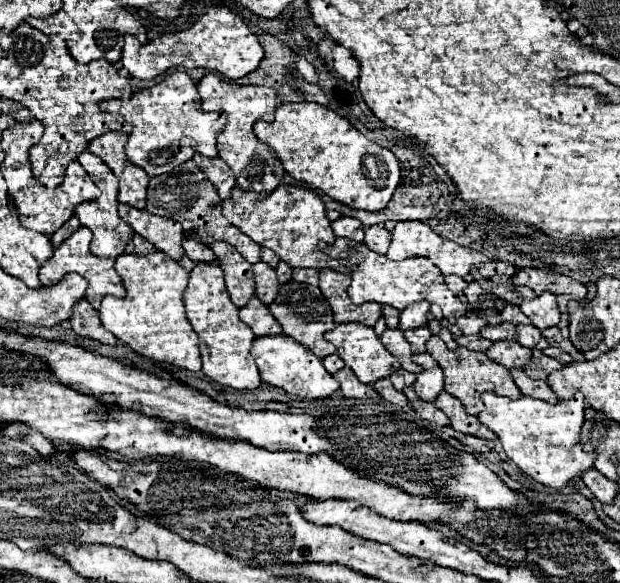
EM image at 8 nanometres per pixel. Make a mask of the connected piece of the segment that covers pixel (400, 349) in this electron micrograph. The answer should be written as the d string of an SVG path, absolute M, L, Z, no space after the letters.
M385 329L383 335L381 335L381 343L387 347L389 353L395 355L395 359L401 363L403 369L407 371L413 371L413 373L421 373L423 369L411 361L411 347L409 347L409 341L405 339L403 331L401 329Z

